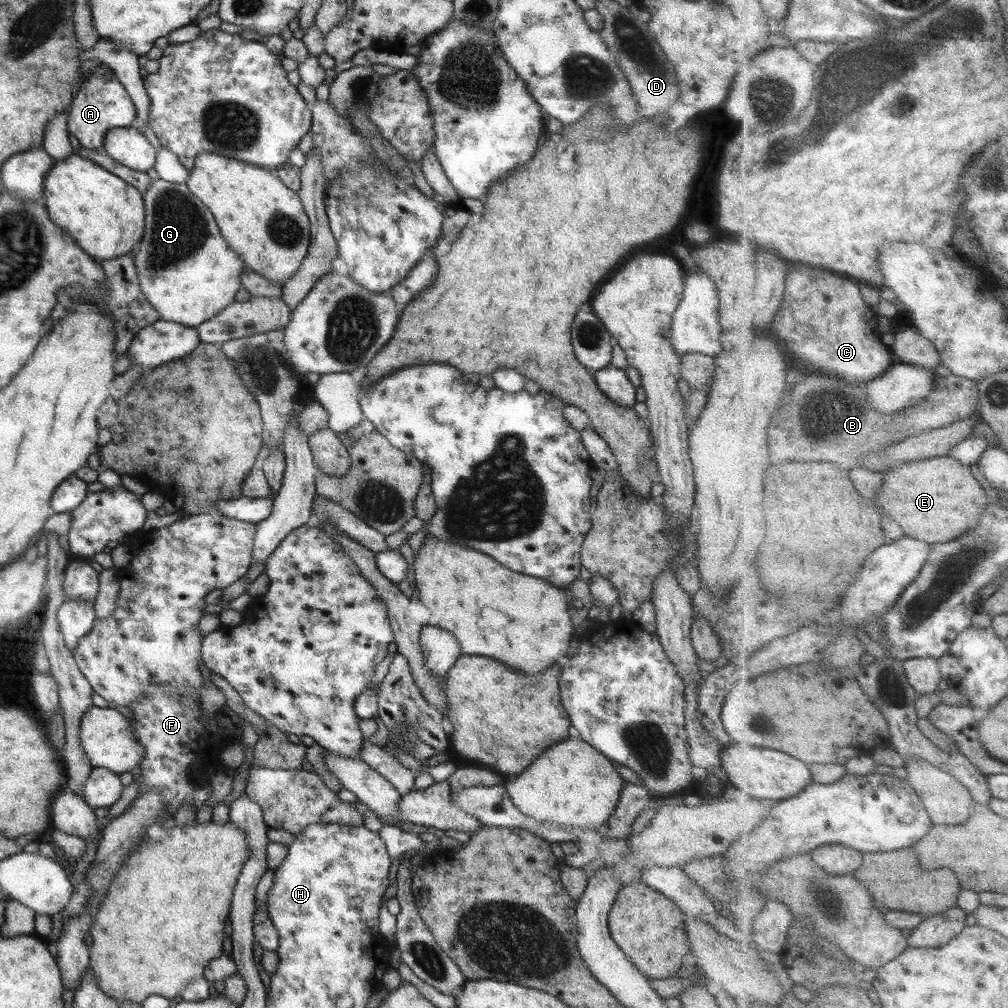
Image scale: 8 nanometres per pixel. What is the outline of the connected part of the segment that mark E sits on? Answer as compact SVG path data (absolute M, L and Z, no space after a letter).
M951 454L901 464L898 470L886 474L884 488L878 496L878 506L886 512L884 515L900 522L908 536L932 545L968 534L980 524L990 502L986 488L974 476L972 468Z

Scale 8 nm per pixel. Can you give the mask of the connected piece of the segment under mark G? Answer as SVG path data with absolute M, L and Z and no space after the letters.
M153 180L148 190L143 192L143 199L145 230L133 252L141 292L160 314L160 321L196 329L235 301L236 293L242 289L243 260L220 238L221 232L212 218L213 214L206 210L186 184Z

